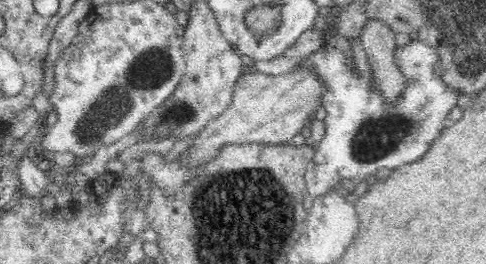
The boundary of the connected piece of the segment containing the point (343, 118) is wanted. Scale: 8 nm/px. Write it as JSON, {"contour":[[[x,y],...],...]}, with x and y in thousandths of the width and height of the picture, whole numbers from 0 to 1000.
{"contour":[[[844,148],[840,174],[817,178],[815,197],[813,197],[813,227],[815,227],[815,235],[819,235],[819,250],[823,250],[823,265],[827,265],[827,273],[831,273],[831,288],[835,288],[835,337],[831,337],[831,352],[827,352],[827,360],[823,360],[823,383],[815,383],[815,390],[798,390],[796,383],[790,383],[786,375],[786,364],[782,360],[776,322],[772,322],[772,307],[767,307],[767,280],[765,280],[765,299],[755,299],[753,292],[745,292],[745,284],[741,280],[741,273],[737,269],[735,258],[733,258],[733,277],[728,277],[728,250],[730,250],[728,223],[724,223],[720,231],[716,231],[716,223],[718,223],[718,212],[716,216],[710,212],[708,201],[704,201],[704,193],[695,193],[693,186],[687,186],[687,182],[658,186],[654,197],[648,197],[644,208],[638,208],[638,216],[634,216],[630,227],[621,231],[617,239],[617,246],[613,246],[613,254],[621,254],[621,246],[623,246],[623,254],[642,258],[642,269],[648,269],[650,280],[654,280],[654,288],[658,288],[658,303],[667,303],[667,326],[671,326],[671,345],[667,345],[667,352],[663,352],[663,367],[658,367],[658,398],[665,398],[667,413],[673,424],[671,447],[667,451],[667,466],[671,470],[669,511],[660,527],[660,534],[654,542],[654,549],[650,553],[646,606],[634,625],[634,633],[630,633],[630,655],[626,663],[626,678],[628,678],[628,689],[632,701],[630,723],[638,739],[640,754],[654,754],[654,746],[663,746],[663,739],[675,739],[675,731],[679,731],[679,723],[687,723],[687,716],[695,716],[695,708],[700,708],[700,693],[704,693],[704,686],[728,686],[728,693],[733,693],[733,686],[737,686],[737,689],[751,686],[755,678],[765,678],[770,670],[770,659],[774,655],[774,648],[778,648],[778,640],[790,640],[790,636],[811,640],[811,636],[821,636],[823,629],[829,629],[831,621],[846,621],[848,614],[860,610],[883,568],[883,557],[889,549],[889,538],[909,504],[909,492],[918,489],[918,477],[924,470],[922,451],[920,451],[922,424],[930,409],[940,402],[942,364],[949,360],[949,352],[942,352],[940,345],[930,345],[920,326],[920,314],[914,314],[903,295],[903,277],[899,277],[899,269],[903,265],[905,220],[901,220],[901,205],[897,205],[897,189],[885,182],[885,174],[881,174],[879,163],[872,163],[870,155],[860,155],[858,148]]]}

